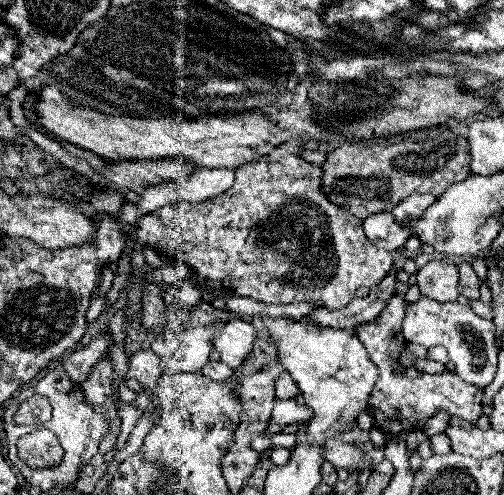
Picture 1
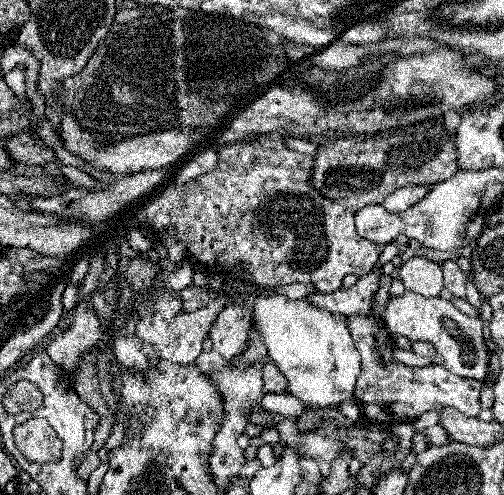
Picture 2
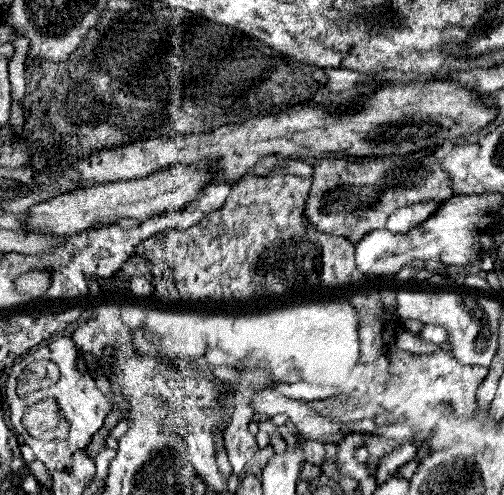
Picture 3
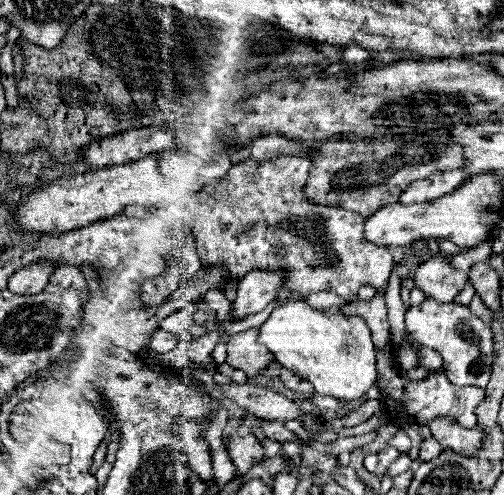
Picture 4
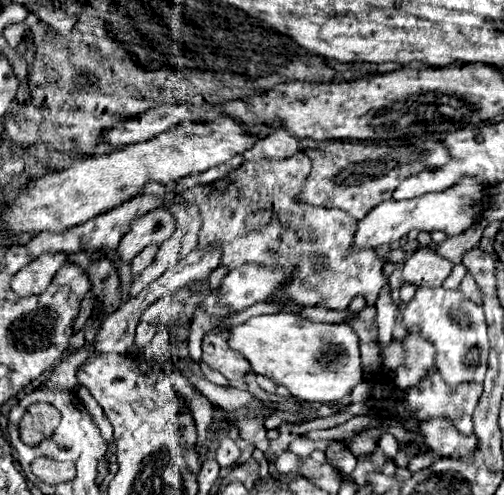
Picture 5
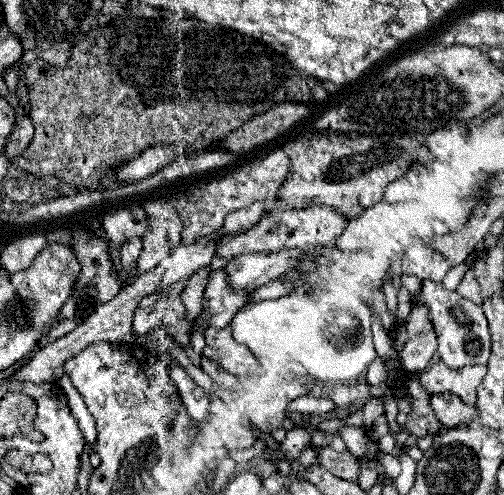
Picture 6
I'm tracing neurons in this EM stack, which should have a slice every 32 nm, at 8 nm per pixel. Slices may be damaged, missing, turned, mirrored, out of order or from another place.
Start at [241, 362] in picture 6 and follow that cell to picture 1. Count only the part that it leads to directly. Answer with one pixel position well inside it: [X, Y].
[236, 340]

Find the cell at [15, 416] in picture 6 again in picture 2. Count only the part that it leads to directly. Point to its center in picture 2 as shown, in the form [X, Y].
[26, 397]

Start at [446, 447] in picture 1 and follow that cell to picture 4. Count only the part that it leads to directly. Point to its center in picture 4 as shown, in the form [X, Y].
[431, 449]

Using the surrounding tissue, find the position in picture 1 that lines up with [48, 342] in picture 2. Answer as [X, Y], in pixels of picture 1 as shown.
[65, 356]

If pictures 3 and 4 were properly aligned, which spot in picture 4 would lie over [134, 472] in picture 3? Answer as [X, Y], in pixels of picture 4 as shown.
[130, 482]

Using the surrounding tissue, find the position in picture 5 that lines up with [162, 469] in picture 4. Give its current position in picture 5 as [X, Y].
[160, 473]

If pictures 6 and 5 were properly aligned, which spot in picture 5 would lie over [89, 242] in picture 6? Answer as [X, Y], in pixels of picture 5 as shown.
[100, 261]

